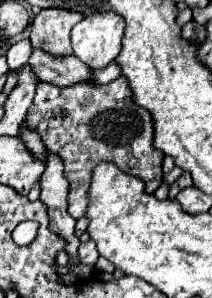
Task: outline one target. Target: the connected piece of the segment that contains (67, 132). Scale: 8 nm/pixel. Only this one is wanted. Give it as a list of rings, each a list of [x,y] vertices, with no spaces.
[[[124,76],[104,86],[78,82],[68,88],[58,88],[40,82],[32,106],[28,108],[26,126],[40,134],[50,154],[62,158],[64,176],[70,182],[68,212],[76,220],[86,214],[92,170],[100,162],[112,162],[122,172],[144,180],[144,190],[148,190],[148,194],[154,194],[162,184],[164,154],[152,146],[152,116],[148,110],[134,104],[132,90]]]

